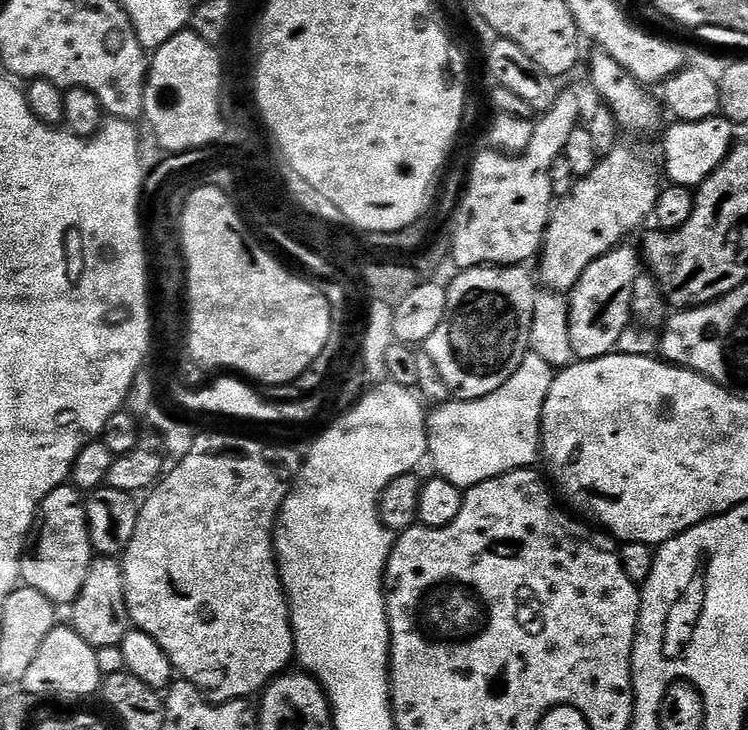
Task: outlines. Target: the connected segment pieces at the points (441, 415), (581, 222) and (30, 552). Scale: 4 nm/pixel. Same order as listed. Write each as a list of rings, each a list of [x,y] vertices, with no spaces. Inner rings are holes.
[[[529,351],[528,355],[522,358],[522,366],[518,366],[518,370],[514,370],[514,374],[510,378],[506,378],[506,382],[502,382],[502,386],[498,386],[498,390],[494,390],[494,394],[486,394],[486,398],[478,398],[477,400],[457,400],[452,398],[448,403],[433,407],[427,413],[428,421],[428,456],[430,464],[437,468],[439,475],[445,480],[449,480],[454,486],[458,486],[462,490],[467,490],[478,486],[482,482],[486,482],[490,478],[498,478],[507,472],[513,472],[519,468],[532,468],[533,465],[541,459],[542,456],[542,437],[540,435],[540,419],[542,418],[542,410],[546,406],[546,398],[550,394],[550,386],[554,382],[556,372],[550,366],[550,362],[546,362],[546,358],[540,358],[534,351]]]
[[[618,146],[614,150],[610,150],[610,154],[599,157],[597,159],[594,170],[590,174],[586,174],[583,178],[577,179],[576,185],[570,190],[570,194],[559,197],[555,201],[552,217],[548,220],[548,228],[544,231],[544,247],[538,253],[538,261],[540,260],[540,276],[538,272],[538,280],[541,285],[544,284],[549,293],[552,294],[568,294],[571,293],[573,286],[578,282],[578,278],[582,278],[582,274],[586,274],[586,266],[590,266],[590,262],[598,262],[598,258],[602,258],[602,254],[606,254],[610,250],[621,247],[625,243],[624,240],[631,232],[636,232],[644,224],[644,219],[651,217],[656,210],[656,203],[660,197],[660,190],[662,187],[662,172],[659,167],[656,168],[643,156],[640,152],[635,152],[632,148],[624,148],[625,146]]]
[[[68,482],[50,490],[36,511],[36,522],[30,533],[32,541],[20,559],[21,581],[38,590],[38,594],[46,594],[57,606],[70,606],[76,601],[94,559],[84,501],[82,493]]]

